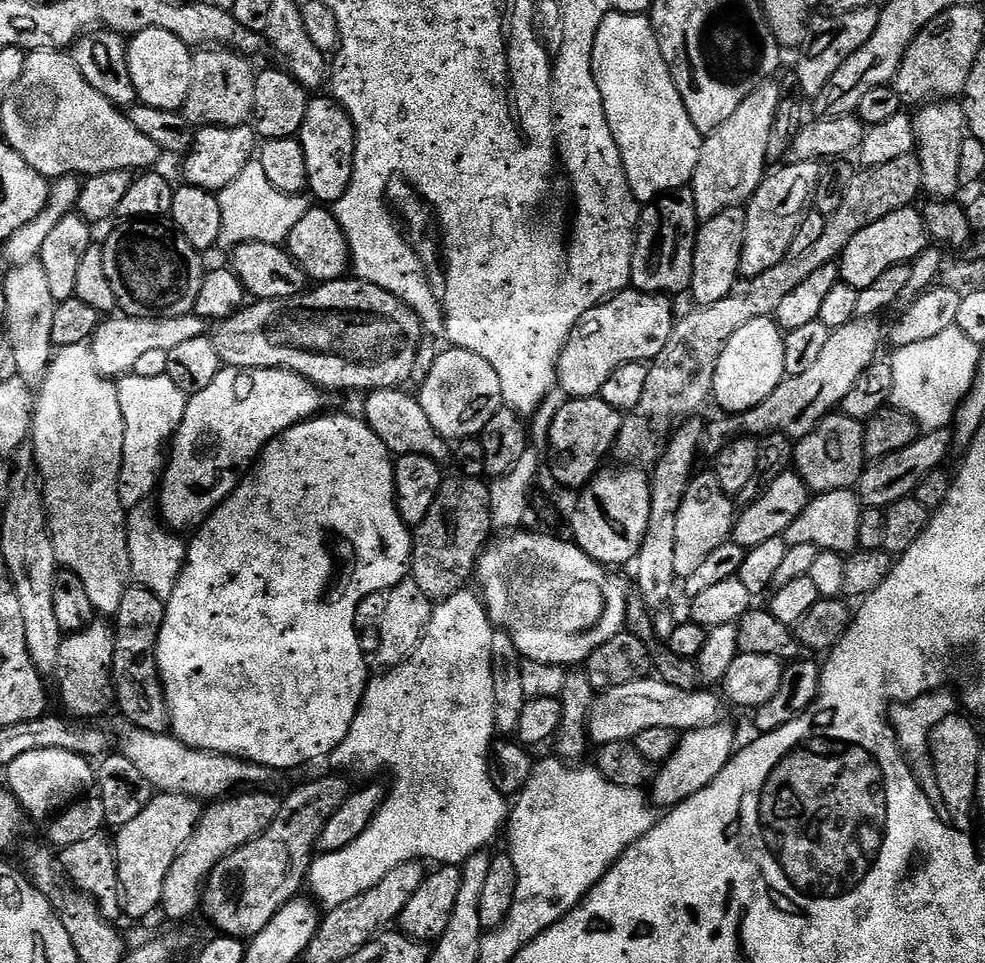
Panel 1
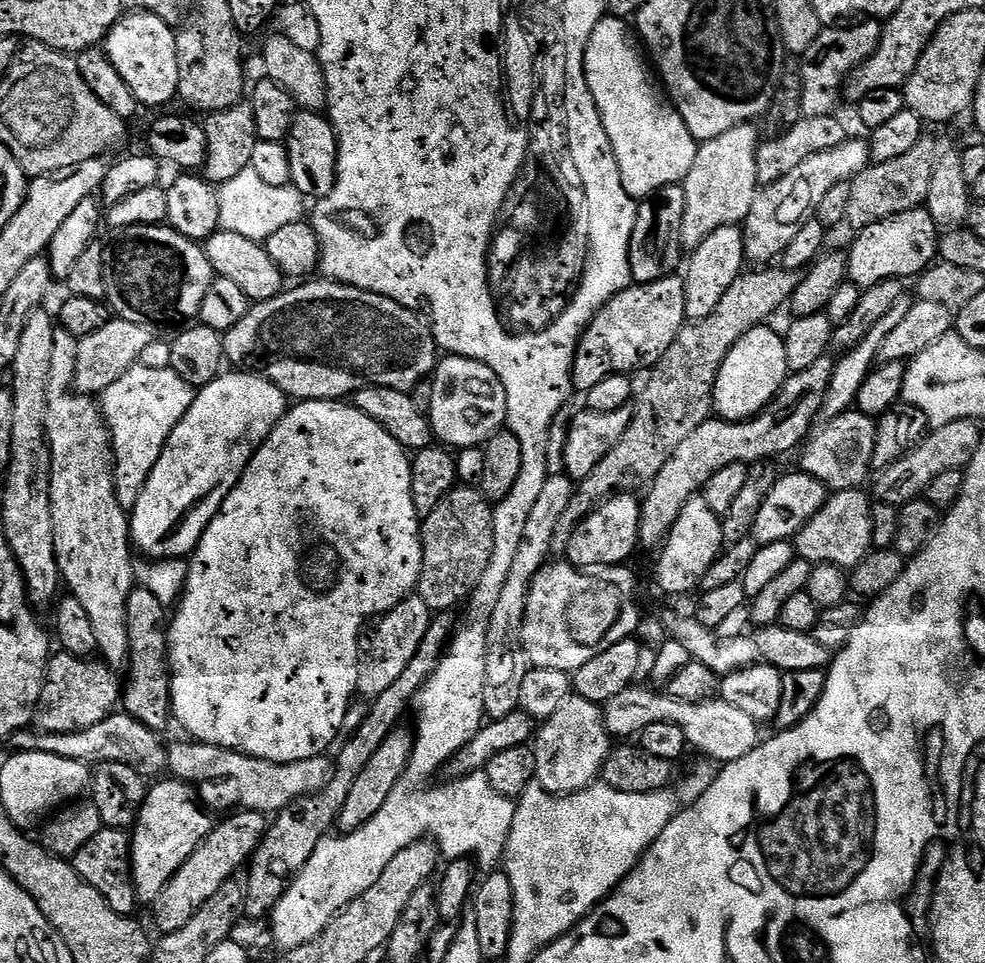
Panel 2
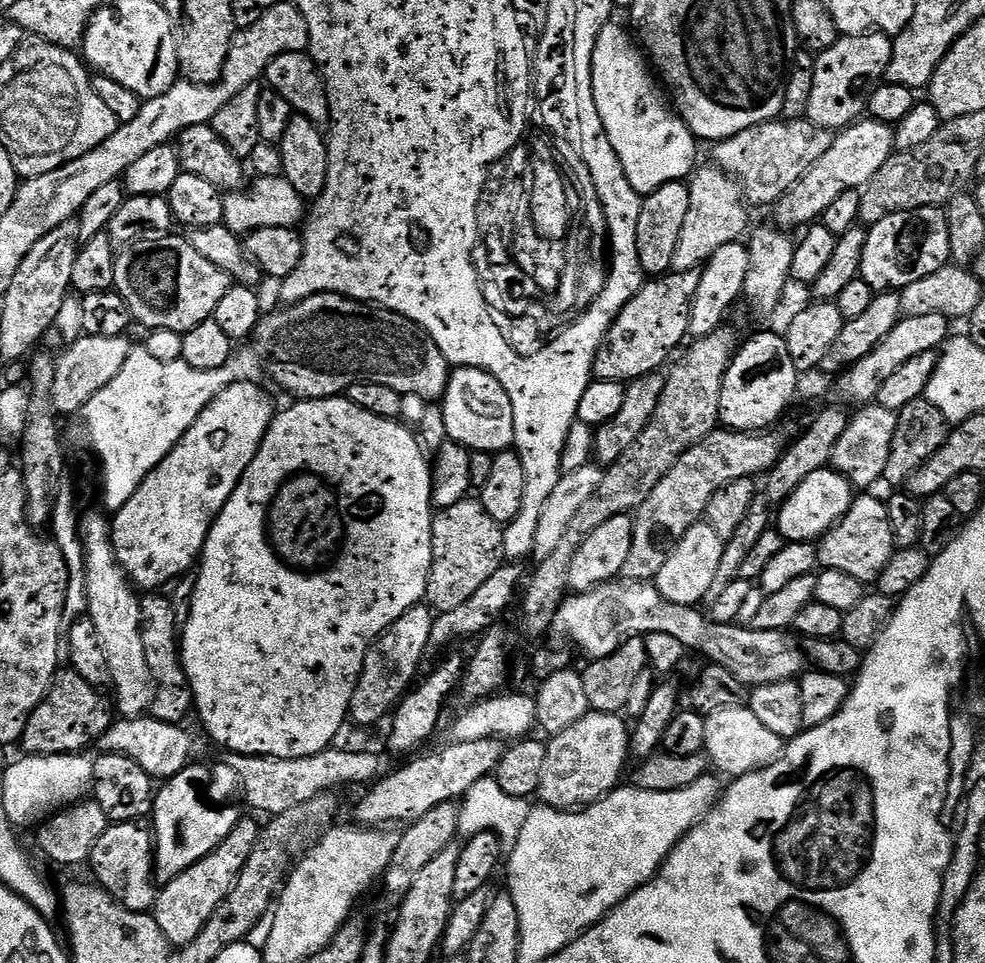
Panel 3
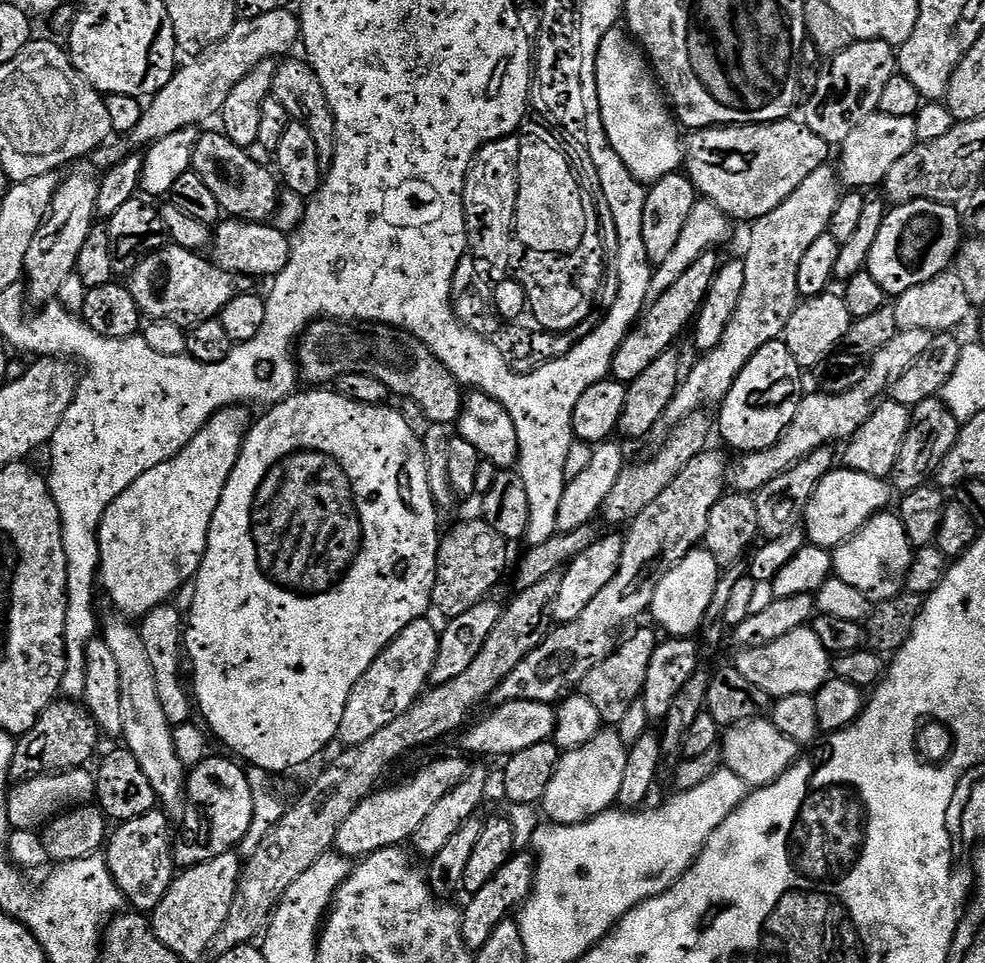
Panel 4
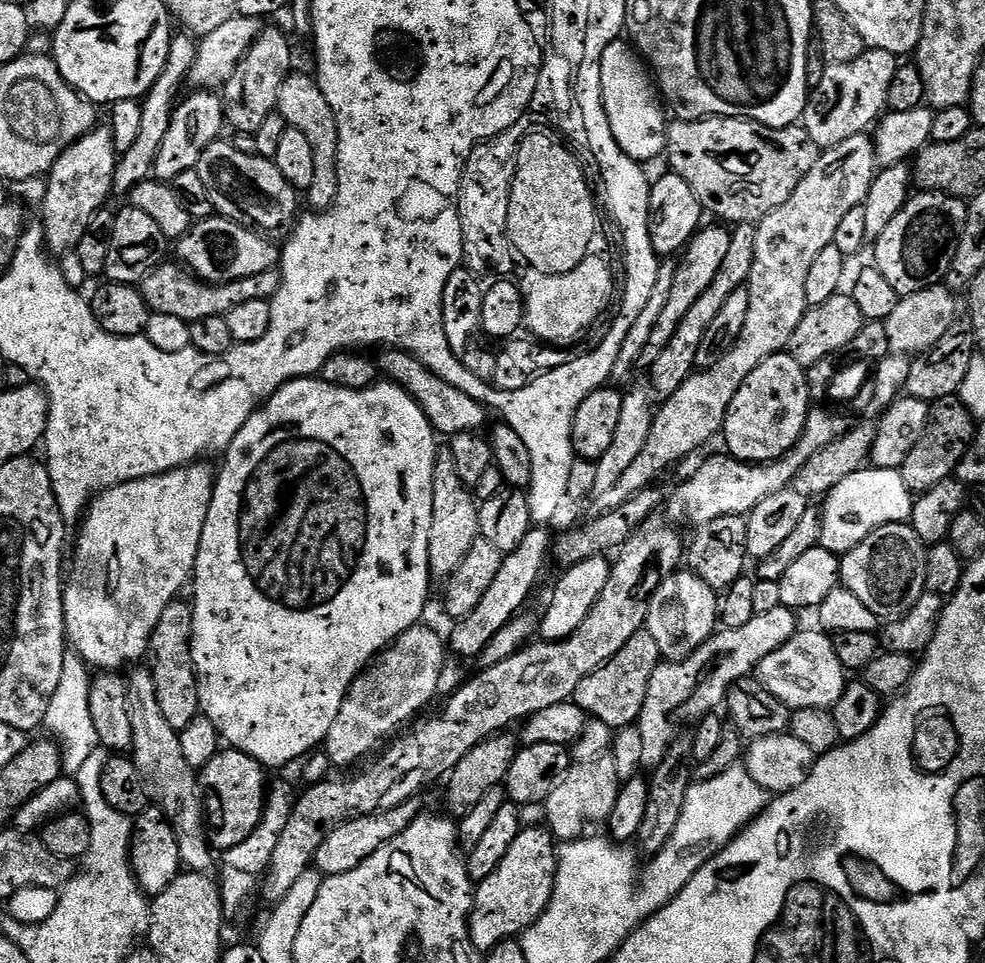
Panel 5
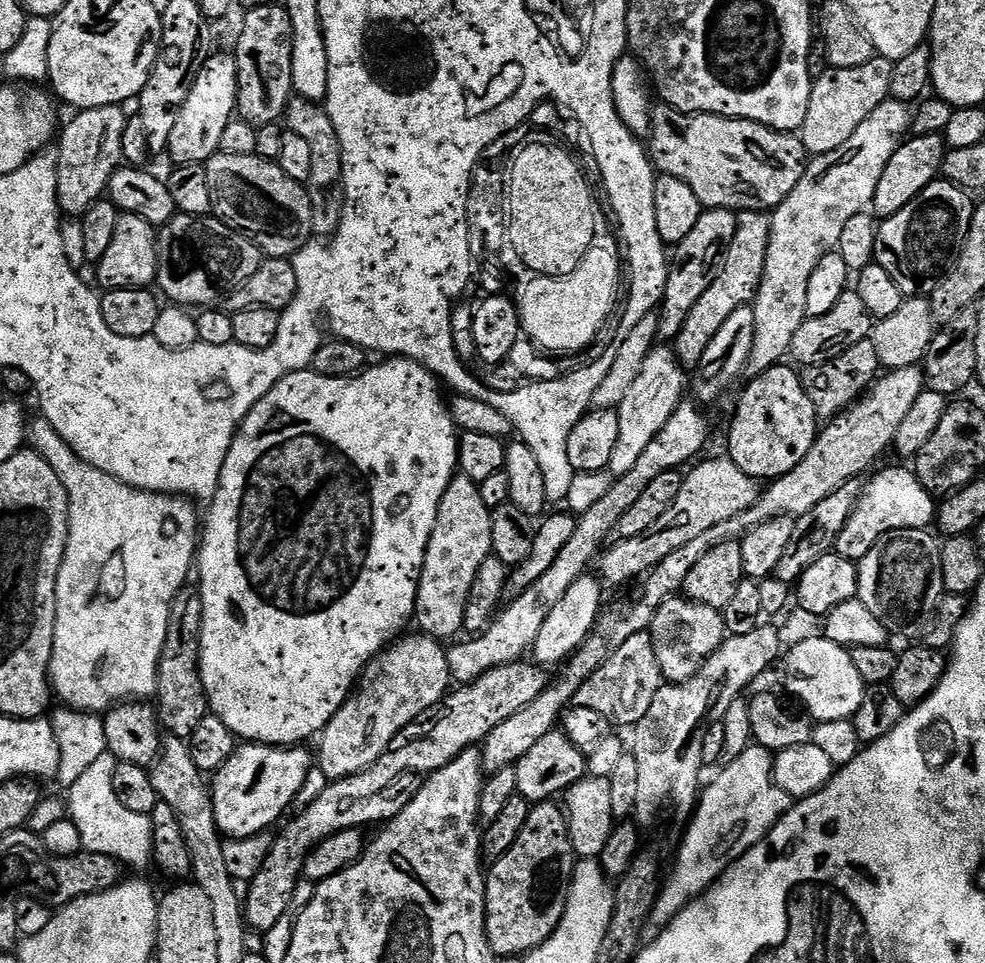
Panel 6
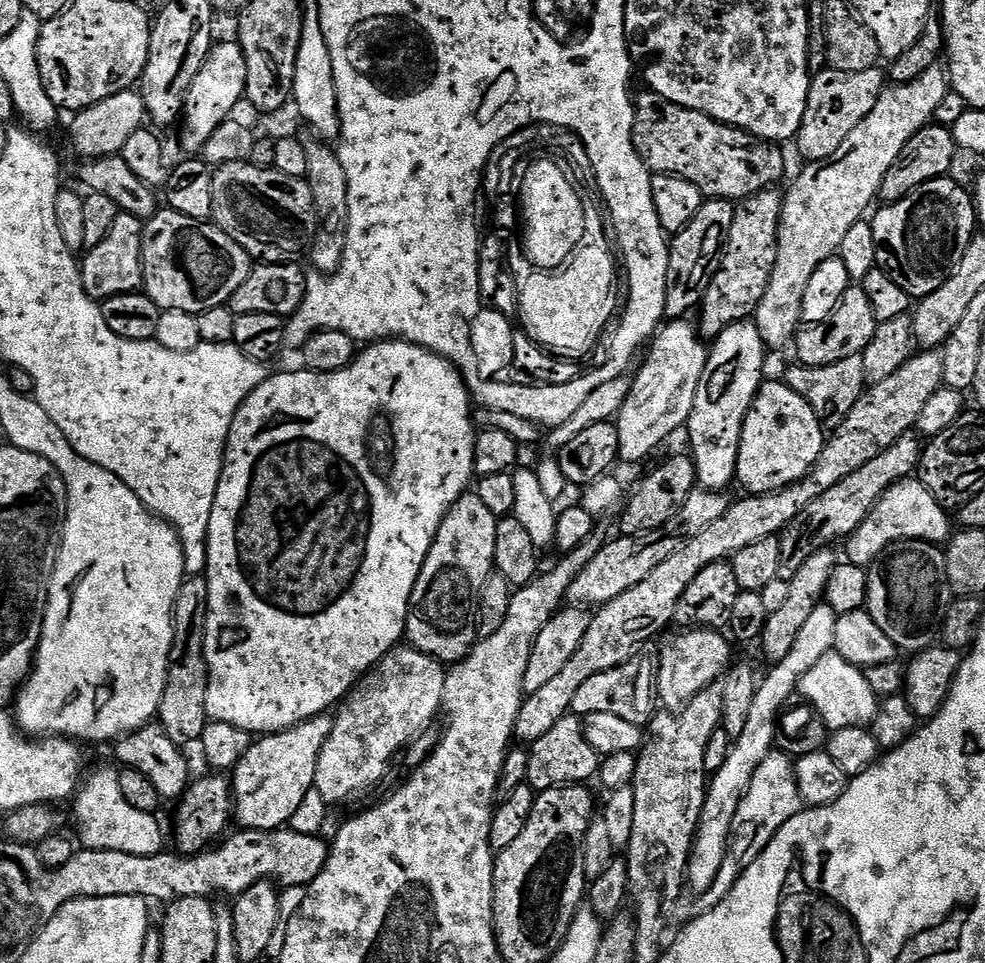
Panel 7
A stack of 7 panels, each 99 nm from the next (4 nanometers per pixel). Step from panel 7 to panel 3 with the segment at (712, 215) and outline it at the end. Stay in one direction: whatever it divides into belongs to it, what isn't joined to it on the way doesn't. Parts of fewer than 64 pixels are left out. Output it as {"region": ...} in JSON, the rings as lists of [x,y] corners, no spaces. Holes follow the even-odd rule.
{"region":[[[698,268],[685,272],[671,271],[645,282],[638,294],[626,302],[610,326],[592,367],[593,377],[597,380],[631,382],[639,376],[660,372],[669,363],[668,355],[676,347],[679,349],[688,336],[692,303],[698,294],[700,274],[701,269]]]}

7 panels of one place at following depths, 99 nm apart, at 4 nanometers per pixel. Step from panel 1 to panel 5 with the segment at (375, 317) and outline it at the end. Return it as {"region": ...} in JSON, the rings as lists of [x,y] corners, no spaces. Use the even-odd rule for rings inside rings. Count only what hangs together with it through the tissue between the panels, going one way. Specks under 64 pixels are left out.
{"region":[[[388,350],[385,353],[384,357],[379,357],[379,371],[383,375],[385,372],[388,375],[385,377],[391,383],[406,389],[416,399],[418,406],[422,406],[430,426],[437,434],[441,437],[451,438],[467,432],[480,432],[483,429],[482,426],[487,422],[488,415],[490,415],[489,409],[485,405],[478,403],[474,398],[470,398],[470,394],[462,394],[462,390],[450,386],[450,382],[438,378],[438,374],[431,372],[421,360],[414,358],[410,353],[399,350]]]}

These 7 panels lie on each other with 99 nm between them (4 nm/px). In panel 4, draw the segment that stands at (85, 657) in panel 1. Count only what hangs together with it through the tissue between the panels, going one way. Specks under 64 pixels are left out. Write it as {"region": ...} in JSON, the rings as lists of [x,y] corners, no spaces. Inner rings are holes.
{"region":[[[57,698],[30,726],[25,736],[16,740],[12,765],[8,771],[13,781],[27,780],[30,776],[42,776],[53,772],[69,772],[71,768],[83,768],[96,752],[96,743],[102,740],[102,733],[92,721],[83,703],[72,698]]]}

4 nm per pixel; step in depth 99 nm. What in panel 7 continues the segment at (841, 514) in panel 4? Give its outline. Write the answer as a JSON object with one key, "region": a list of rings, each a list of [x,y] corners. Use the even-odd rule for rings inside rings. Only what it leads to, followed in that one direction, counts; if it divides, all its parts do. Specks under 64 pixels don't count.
{"region":[[[909,478],[899,480],[890,490],[886,490],[884,497],[876,503],[874,510],[847,537],[847,563],[857,564],[859,568],[867,569],[879,556],[888,551],[888,547],[899,540],[928,540],[934,545],[947,541],[950,535],[948,528],[949,513],[933,498],[930,490],[919,479]]]}

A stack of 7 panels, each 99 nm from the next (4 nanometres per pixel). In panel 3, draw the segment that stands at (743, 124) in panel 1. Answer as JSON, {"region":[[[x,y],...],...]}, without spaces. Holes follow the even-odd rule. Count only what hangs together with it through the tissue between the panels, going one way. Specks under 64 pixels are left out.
{"region":[[[700,166],[693,171],[687,186],[690,190],[690,210],[686,210],[686,222],[682,222],[682,234],[678,234],[673,272],[703,269],[708,260],[722,250],[722,246],[737,243],[741,239],[740,235],[749,231],[749,205],[740,191],[740,185],[728,173],[715,166]]]}

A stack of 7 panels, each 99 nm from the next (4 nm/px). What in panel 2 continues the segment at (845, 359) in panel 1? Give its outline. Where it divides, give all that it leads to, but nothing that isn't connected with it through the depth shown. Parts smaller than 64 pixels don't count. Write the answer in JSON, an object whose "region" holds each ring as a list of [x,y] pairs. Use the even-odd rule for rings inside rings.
{"region":[[[825,358],[814,362],[806,370],[789,375],[784,381],[776,399],[758,416],[750,420],[721,420],[713,418],[698,426],[682,446],[666,462],[666,466],[656,475],[647,489],[648,497],[642,500],[642,515],[640,518],[640,543],[639,547],[659,549],[667,541],[668,535],[676,524],[676,519],[682,514],[682,510],[691,502],[692,497],[699,496],[707,489],[709,482],[723,468],[729,468],[732,464],[746,464],[749,466],[759,465],[761,462],[771,461],[772,456],[780,456],[783,452],[792,452],[804,439],[809,439],[808,431],[824,410],[824,397],[828,394],[828,384],[831,382],[834,364],[831,359]]]}

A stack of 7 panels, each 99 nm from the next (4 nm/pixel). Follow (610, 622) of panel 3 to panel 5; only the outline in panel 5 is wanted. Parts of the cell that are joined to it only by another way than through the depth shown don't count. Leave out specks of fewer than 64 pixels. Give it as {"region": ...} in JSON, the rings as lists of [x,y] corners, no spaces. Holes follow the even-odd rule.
{"region":[[[797,631],[774,654],[766,654],[757,666],[755,675],[762,686],[774,694],[782,703],[795,710],[797,708],[831,709],[842,698],[842,690],[846,683],[846,670],[842,662],[838,662],[838,654],[834,654],[831,639],[823,631]]]}

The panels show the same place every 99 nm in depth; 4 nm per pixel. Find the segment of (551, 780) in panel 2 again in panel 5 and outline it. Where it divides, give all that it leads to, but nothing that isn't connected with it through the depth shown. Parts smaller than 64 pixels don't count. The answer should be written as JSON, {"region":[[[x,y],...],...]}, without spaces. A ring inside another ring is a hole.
{"region":[[[611,755],[585,764],[573,763],[566,778],[554,786],[550,798],[542,805],[542,811],[548,815],[546,824],[552,835],[560,842],[578,840],[589,831],[587,828],[591,824],[603,825],[614,810],[614,802],[618,802],[621,783]]]}

